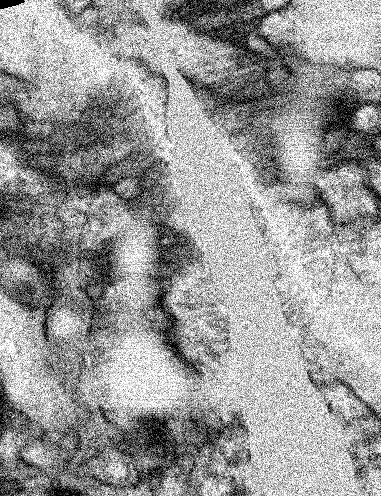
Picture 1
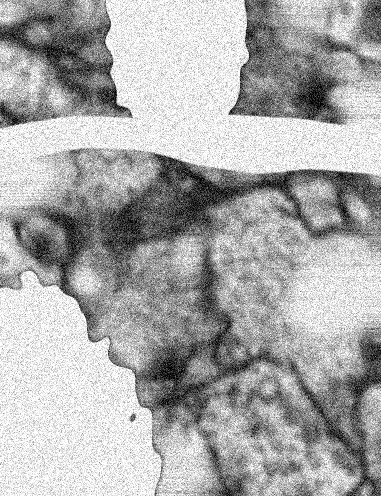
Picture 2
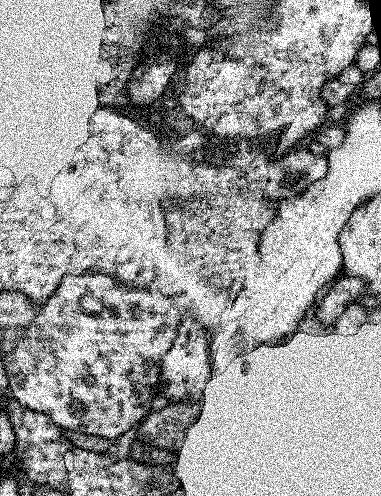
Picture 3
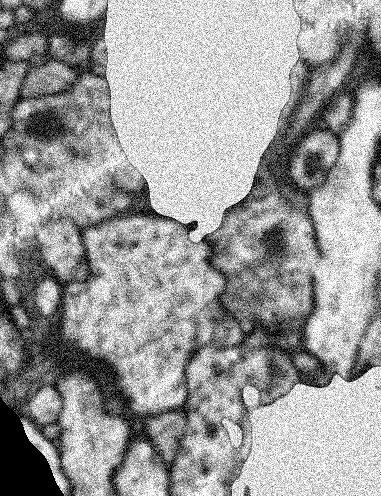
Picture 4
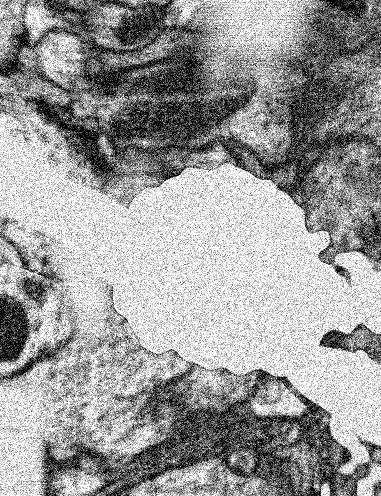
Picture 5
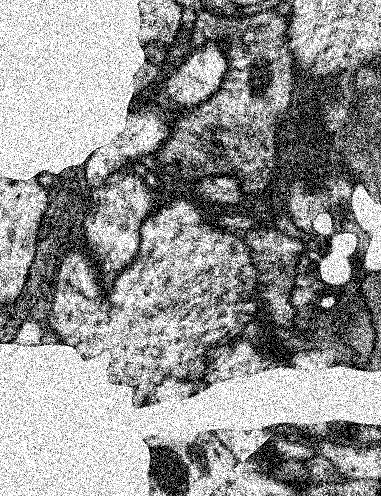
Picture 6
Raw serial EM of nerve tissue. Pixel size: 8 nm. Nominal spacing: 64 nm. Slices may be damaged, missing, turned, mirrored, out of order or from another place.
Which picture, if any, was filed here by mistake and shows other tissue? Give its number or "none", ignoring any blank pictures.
none

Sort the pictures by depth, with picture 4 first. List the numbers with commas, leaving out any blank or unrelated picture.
4, 3, 2, 1, 6, 5

